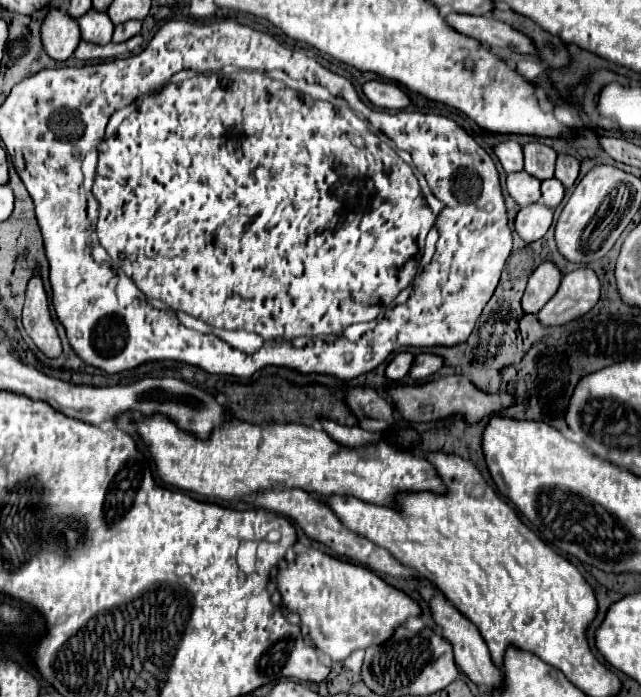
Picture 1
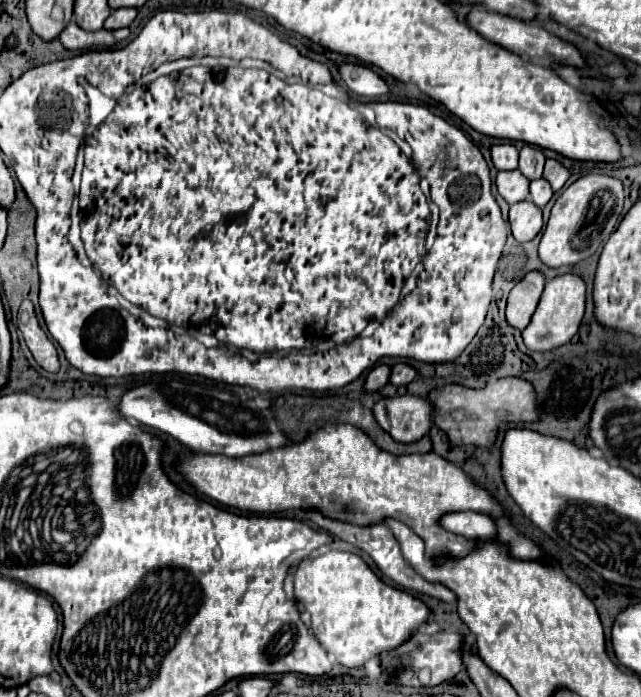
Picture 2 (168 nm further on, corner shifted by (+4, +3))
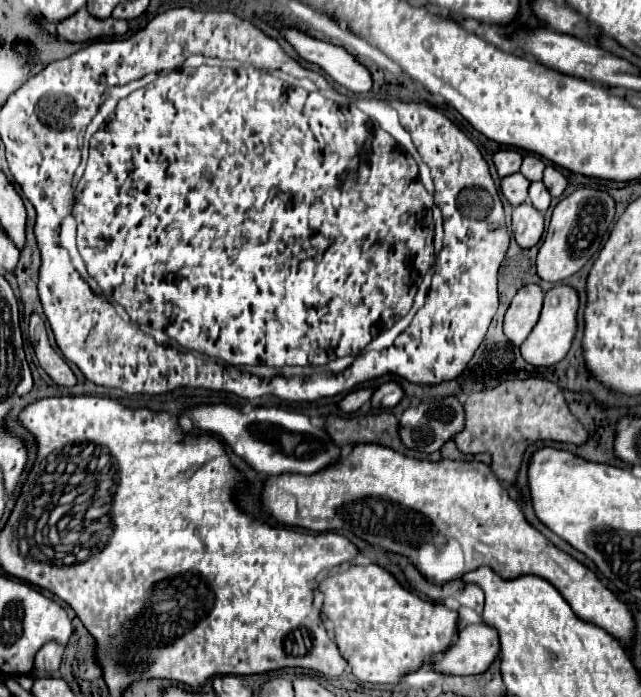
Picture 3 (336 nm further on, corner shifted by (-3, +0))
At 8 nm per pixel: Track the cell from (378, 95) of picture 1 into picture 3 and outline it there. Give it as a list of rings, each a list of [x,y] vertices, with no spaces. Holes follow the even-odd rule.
[[[283,27],[279,31],[283,39],[297,51],[297,55],[317,67],[321,67],[335,83],[343,85],[353,93],[367,93],[371,91],[371,73],[363,67],[353,55],[349,55],[343,47],[335,47],[325,41],[317,41],[311,35]]]

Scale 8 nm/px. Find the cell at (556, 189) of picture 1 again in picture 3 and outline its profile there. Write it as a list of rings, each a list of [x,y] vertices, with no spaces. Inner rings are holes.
[[[537,181],[537,183],[531,183],[531,185],[529,185],[529,199],[531,199],[531,205],[533,205],[537,211],[545,213],[545,211],[549,209],[551,195],[549,195],[547,187],[545,187],[541,181]]]

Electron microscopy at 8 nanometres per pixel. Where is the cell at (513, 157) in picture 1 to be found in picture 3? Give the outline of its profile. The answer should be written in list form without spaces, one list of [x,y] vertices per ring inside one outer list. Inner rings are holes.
[[[497,151],[493,155],[493,163],[497,167],[499,177],[507,177],[507,175],[517,173],[521,167],[521,161],[523,161],[523,157],[517,151]]]

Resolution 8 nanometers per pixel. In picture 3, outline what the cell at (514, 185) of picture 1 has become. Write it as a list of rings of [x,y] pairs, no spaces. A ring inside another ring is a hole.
[[[513,173],[501,179],[501,193],[513,207],[527,201],[527,189],[529,189],[529,181],[521,173]]]

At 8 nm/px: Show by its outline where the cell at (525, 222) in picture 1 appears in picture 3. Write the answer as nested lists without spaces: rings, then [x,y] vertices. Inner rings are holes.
[[[525,201],[513,209],[511,229],[517,245],[529,249],[537,245],[543,235],[543,215],[529,201]]]

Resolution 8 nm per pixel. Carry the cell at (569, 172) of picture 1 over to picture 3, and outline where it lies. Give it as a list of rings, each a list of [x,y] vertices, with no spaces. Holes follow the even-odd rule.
[[[553,165],[545,167],[545,171],[543,171],[543,183],[549,189],[551,197],[559,197],[565,191],[565,187],[567,187],[567,179]]]

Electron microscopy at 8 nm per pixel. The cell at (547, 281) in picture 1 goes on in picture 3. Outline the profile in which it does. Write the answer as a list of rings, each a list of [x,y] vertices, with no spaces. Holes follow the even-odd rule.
[[[525,285],[513,297],[505,313],[503,333],[515,347],[519,347],[529,337],[531,329],[539,319],[541,305],[543,305],[543,291],[539,285]]]

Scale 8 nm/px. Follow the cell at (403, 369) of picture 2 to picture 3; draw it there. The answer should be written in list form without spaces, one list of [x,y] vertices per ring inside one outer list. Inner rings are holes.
[[[389,381],[375,389],[369,403],[373,409],[387,409],[387,407],[395,407],[401,401],[401,397],[403,397],[403,389],[399,387],[399,383]]]

